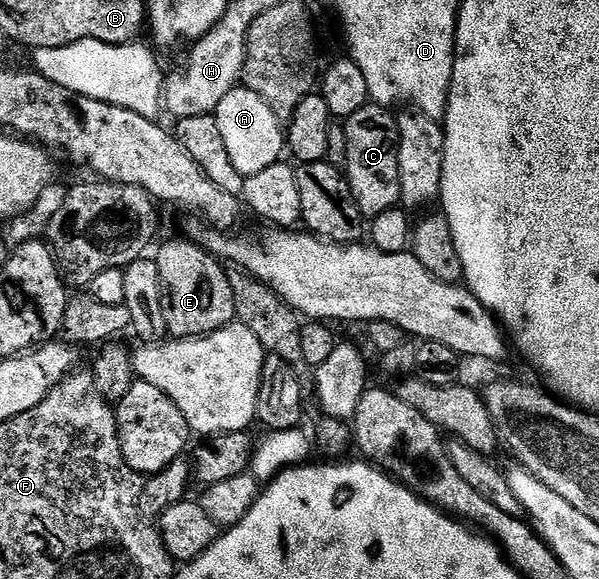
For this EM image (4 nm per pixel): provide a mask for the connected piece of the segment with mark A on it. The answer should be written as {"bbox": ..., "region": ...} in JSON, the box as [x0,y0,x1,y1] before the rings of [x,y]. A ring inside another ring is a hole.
{"bbox":[213,85,288,175],"region":[[[245,85],[232,88],[213,114],[216,125],[220,125],[220,134],[224,136],[228,157],[232,157],[232,165],[236,165],[242,175],[260,173],[260,169],[266,169],[268,165],[283,158],[288,147],[288,135],[284,130],[283,120],[278,119],[276,113],[272,113],[268,105],[264,105],[260,96],[249,91]]]}

